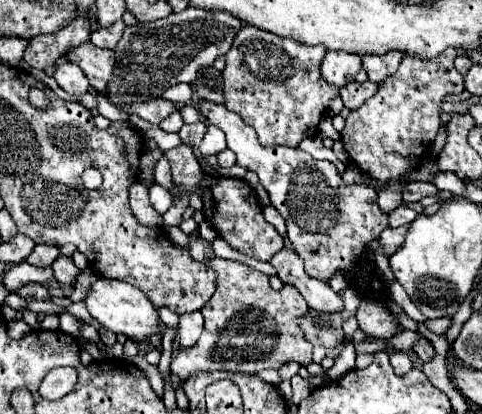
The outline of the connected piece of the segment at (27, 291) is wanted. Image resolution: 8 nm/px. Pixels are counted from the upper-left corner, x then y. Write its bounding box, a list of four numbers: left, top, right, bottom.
[17,283,49,301]

